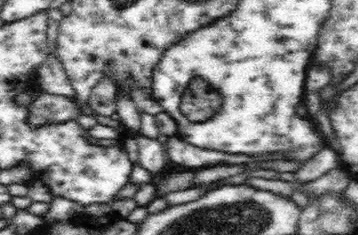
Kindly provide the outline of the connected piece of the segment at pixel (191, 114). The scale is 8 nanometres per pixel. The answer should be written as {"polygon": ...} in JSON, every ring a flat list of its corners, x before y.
{"polygon":[[196,74,190,78,190,84,182,92,180,108,188,120,203,123,220,112,222,96,211,82]]}

